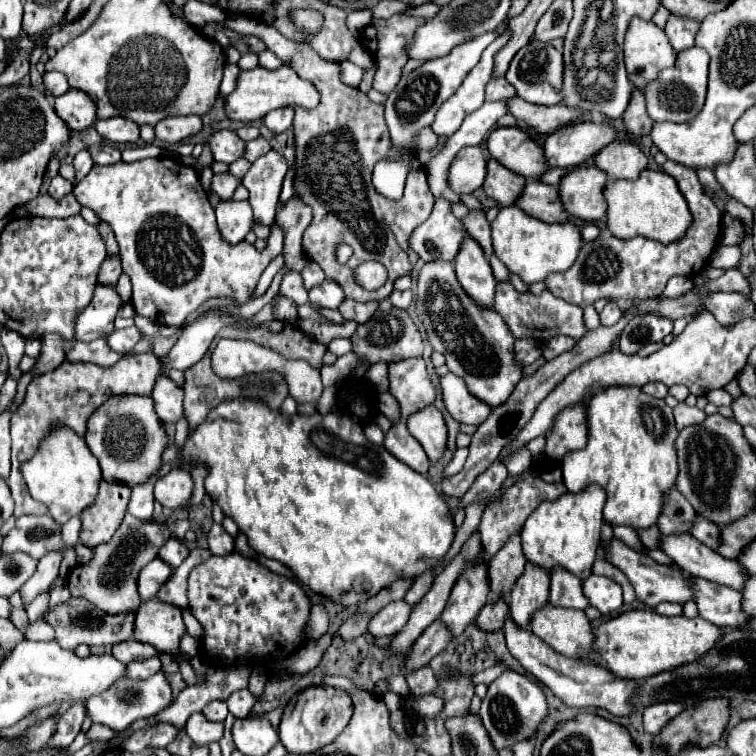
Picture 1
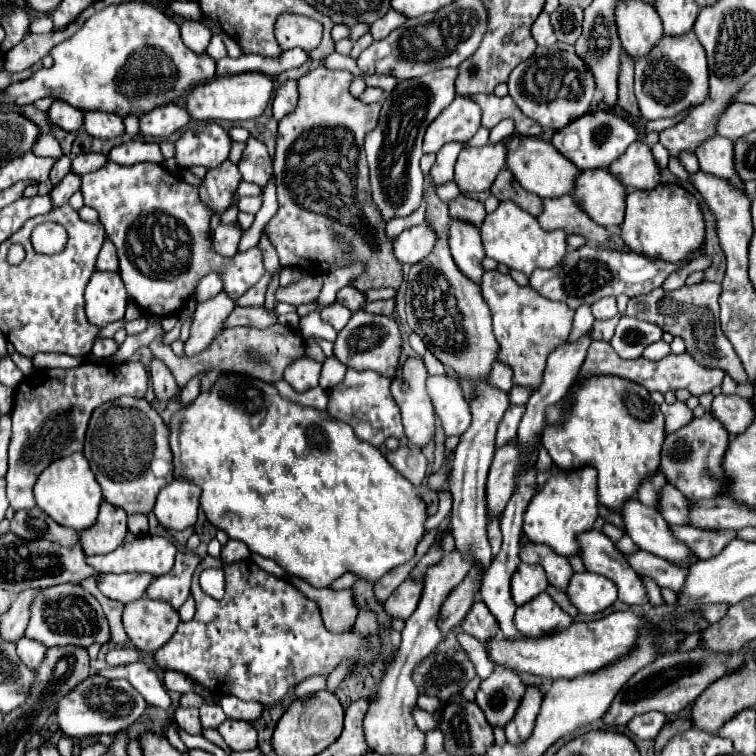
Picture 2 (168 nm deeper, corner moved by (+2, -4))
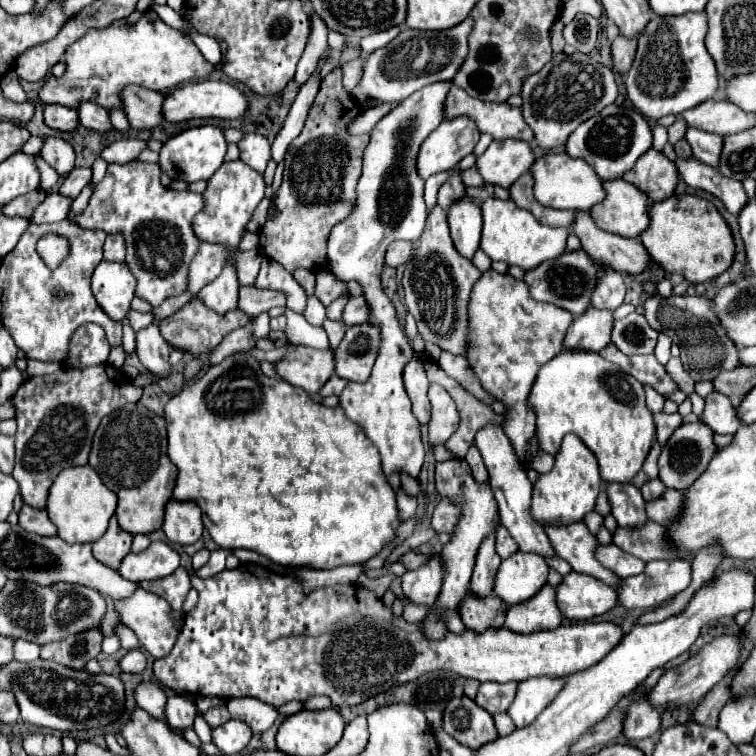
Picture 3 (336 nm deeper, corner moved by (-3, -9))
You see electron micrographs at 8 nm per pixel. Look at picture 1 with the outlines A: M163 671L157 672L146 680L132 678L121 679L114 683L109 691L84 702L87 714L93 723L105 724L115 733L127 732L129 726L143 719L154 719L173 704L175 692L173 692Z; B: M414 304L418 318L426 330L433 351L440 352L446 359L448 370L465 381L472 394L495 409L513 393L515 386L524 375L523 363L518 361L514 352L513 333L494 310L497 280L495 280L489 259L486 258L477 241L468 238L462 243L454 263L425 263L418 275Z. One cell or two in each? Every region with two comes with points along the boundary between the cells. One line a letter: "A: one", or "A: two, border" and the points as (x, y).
A: one
B: two, border (454, 263), (455, 277), (464, 293), (478, 306), (493, 309)

